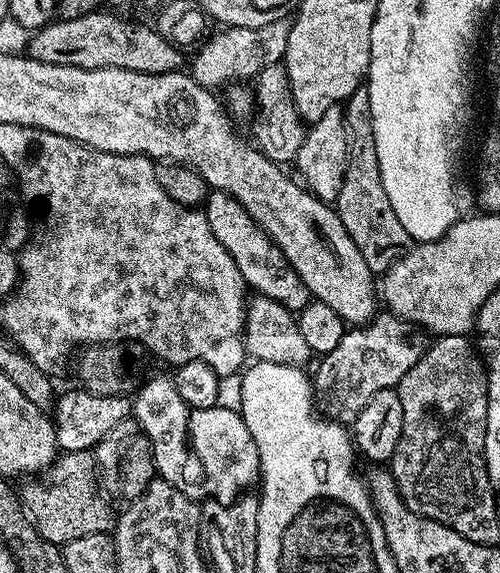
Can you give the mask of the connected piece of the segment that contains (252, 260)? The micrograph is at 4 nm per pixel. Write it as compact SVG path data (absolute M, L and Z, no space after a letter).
M211 190L207 193L205 211L209 230L213 230L213 238L217 238L217 242L221 242L221 246L225 246L225 250L233 258L233 262L243 278L244 285L252 293L281 301L287 309L298 309L301 300L295 296L283 297L282 290L275 288L275 260L277 261L275 243L269 240L266 234L259 229L258 224L247 215L246 210L232 196Z

